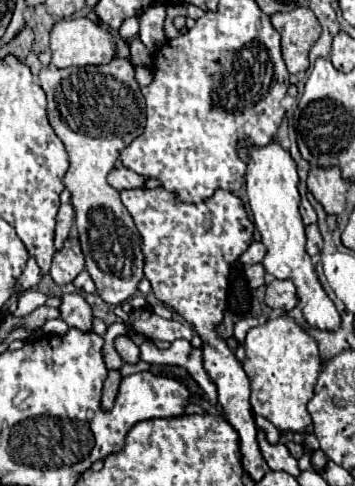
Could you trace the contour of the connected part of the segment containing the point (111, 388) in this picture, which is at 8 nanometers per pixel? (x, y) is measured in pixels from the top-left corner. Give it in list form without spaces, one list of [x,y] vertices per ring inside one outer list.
[[[111,370],[107,374],[107,380],[103,382],[103,396],[101,396],[101,408],[103,410],[111,410],[115,396],[117,396],[117,388],[121,382],[121,374],[117,370]]]

